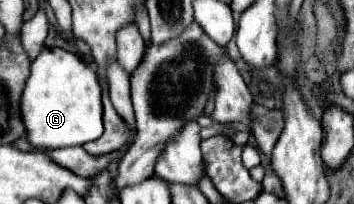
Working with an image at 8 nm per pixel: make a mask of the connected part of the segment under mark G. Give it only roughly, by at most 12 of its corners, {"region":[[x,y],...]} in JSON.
{"region":[[44,48],[20,110],[36,150],[102,136],[96,74]]}

